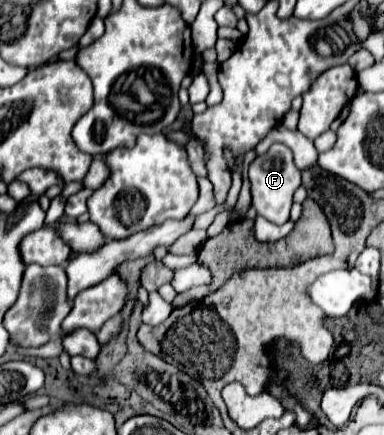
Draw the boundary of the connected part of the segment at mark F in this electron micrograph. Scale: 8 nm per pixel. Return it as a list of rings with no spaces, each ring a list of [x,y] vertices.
[[[283,143],[271,145],[267,153],[255,157],[255,161],[247,169],[247,175],[251,181],[251,195],[253,195],[255,211],[275,225],[283,225],[285,221],[289,221],[293,193],[301,185],[301,171],[297,169],[297,165],[293,161],[291,149],[285,147]]]

